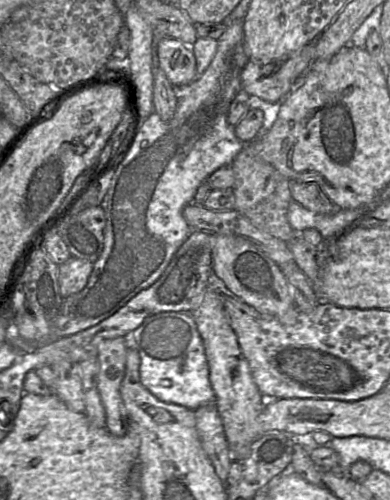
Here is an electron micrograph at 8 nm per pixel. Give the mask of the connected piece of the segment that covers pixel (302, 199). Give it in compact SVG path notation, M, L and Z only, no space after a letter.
M289 180L289 188L292 200L307 210L322 215L334 214L338 210L315 183Z

